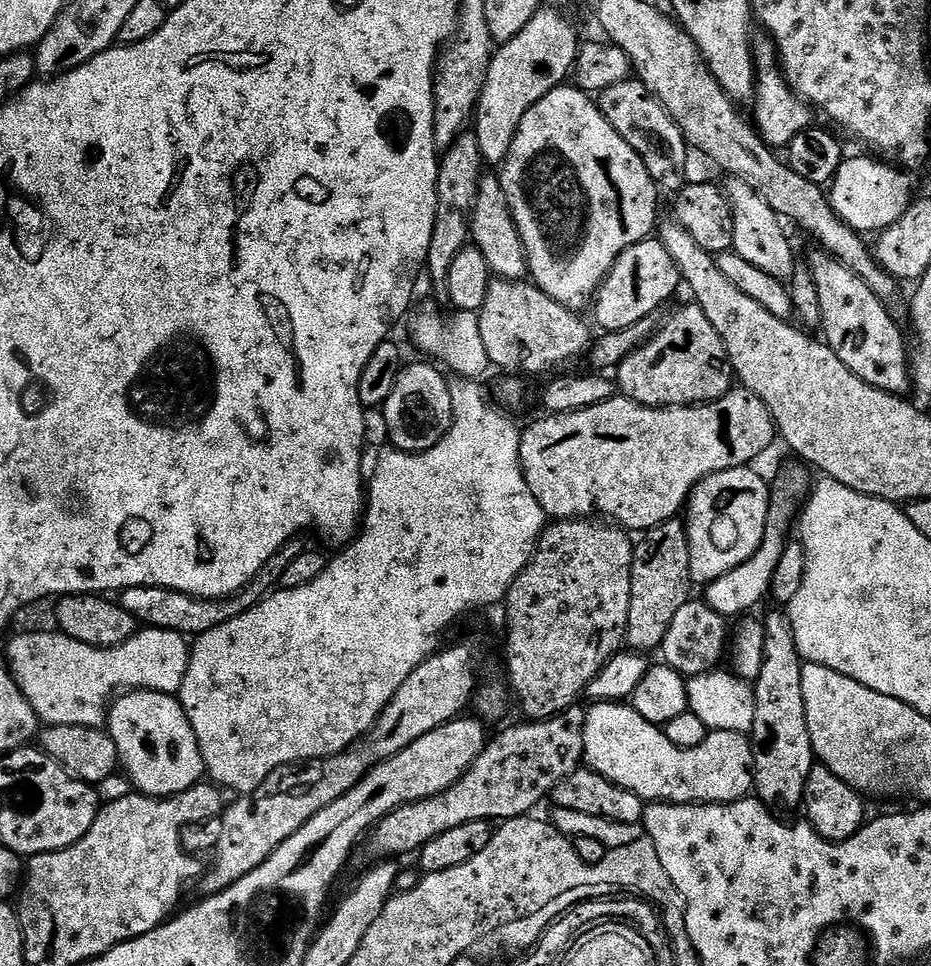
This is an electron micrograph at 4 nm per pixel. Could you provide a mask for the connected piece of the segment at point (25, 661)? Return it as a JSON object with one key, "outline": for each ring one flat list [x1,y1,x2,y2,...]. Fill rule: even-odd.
{"outline":[[144,626,136,631,129,640,113,648,86,646,86,642,78,642,59,630,51,631,24,632,21,636,14,637,8,644,8,661,6,661,22,694,45,725,61,724,62,726,104,728,109,707,121,690,176,694,179,693,188,673,189,641,170,630]]}

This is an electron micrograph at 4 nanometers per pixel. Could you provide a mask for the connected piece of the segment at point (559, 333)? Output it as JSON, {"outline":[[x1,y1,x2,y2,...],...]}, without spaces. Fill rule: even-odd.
{"outline":[[493,279,479,320,483,345,492,366,508,374,548,372,589,351,588,324,579,311,554,302,540,288,524,280]]}

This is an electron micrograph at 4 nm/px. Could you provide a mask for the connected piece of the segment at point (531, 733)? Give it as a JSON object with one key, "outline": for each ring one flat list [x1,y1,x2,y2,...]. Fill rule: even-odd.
{"outline":[[580,706,567,708,565,712,551,716,549,720,534,720,516,724,513,728,504,728,497,736,493,735,485,744,482,754,478,754,476,761,442,794,434,794,434,798,422,798,418,802,404,804,395,808,386,818,382,818,371,833,372,844,381,852,381,857,396,858,392,856,408,856,419,853,426,842,438,838,438,834,446,834,446,830,454,830,454,826,466,826,466,822,503,822,505,820,517,820,519,816,527,816,539,806,543,800,551,797,559,782,566,779,572,772,581,767,584,758,584,733,585,709]]}

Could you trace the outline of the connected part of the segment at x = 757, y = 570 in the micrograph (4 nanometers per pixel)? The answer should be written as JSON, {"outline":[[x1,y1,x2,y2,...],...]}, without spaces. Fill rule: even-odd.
{"outline":[[792,463,796,464,786,465,777,474,776,481,774,479,771,481,772,497,766,514,766,534,762,546,758,546,758,550,749,560,742,562,742,566,734,566,734,570,730,570,730,574,722,574,722,578,710,581,703,589,703,600,725,618,743,617,745,614,751,613,753,611,751,608,758,607,764,599,769,599,774,570,778,570,778,562,782,562,782,554,790,540,788,531,791,528,793,531,798,520,798,513,810,492,809,469,803,463]]}

